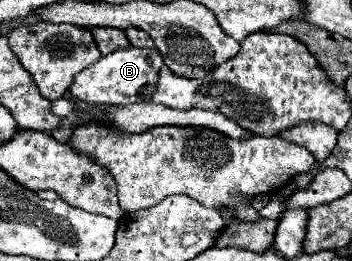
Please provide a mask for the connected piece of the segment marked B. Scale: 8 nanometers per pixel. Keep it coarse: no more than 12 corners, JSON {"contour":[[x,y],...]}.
{"contour":[[114,50],[70,86],[92,106],[152,98],[158,50]]}

